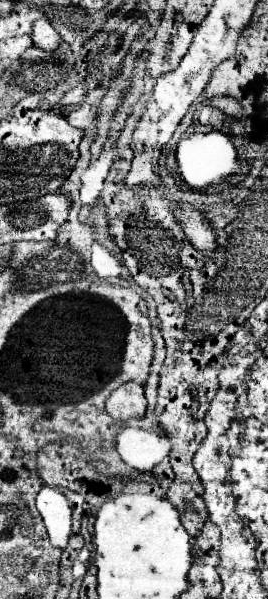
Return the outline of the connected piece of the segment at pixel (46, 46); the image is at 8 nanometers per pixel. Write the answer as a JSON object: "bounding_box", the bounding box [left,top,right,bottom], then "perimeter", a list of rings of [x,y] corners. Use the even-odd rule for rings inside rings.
{"bounding_box":[33,19,61,51],"perimeter":[[[39,19],[33,25],[33,43],[43,51],[55,51],[61,43],[61,35],[53,29],[49,19]]]}

